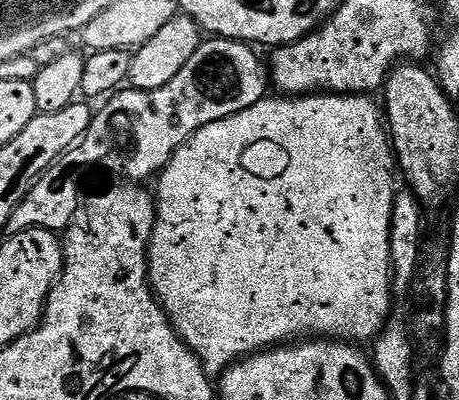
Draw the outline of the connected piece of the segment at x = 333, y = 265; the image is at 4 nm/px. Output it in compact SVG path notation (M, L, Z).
M317 93L272 98L259 99L250 105L250 109L242 109L242 113L234 113L195 131L158 176L160 192L157 190L154 195L156 224L148 243L148 281L173 327L180 332L180 338L200 358L205 371L212 377L223 376L233 363L258 351L279 347L289 341L300 341L305 337L323 337L328 341L351 341L356 345L364 345L367 339L375 340L383 332L393 314L390 231L394 202L392 171L394 175L398 164L381 108L377 104L376 108L368 95Z

